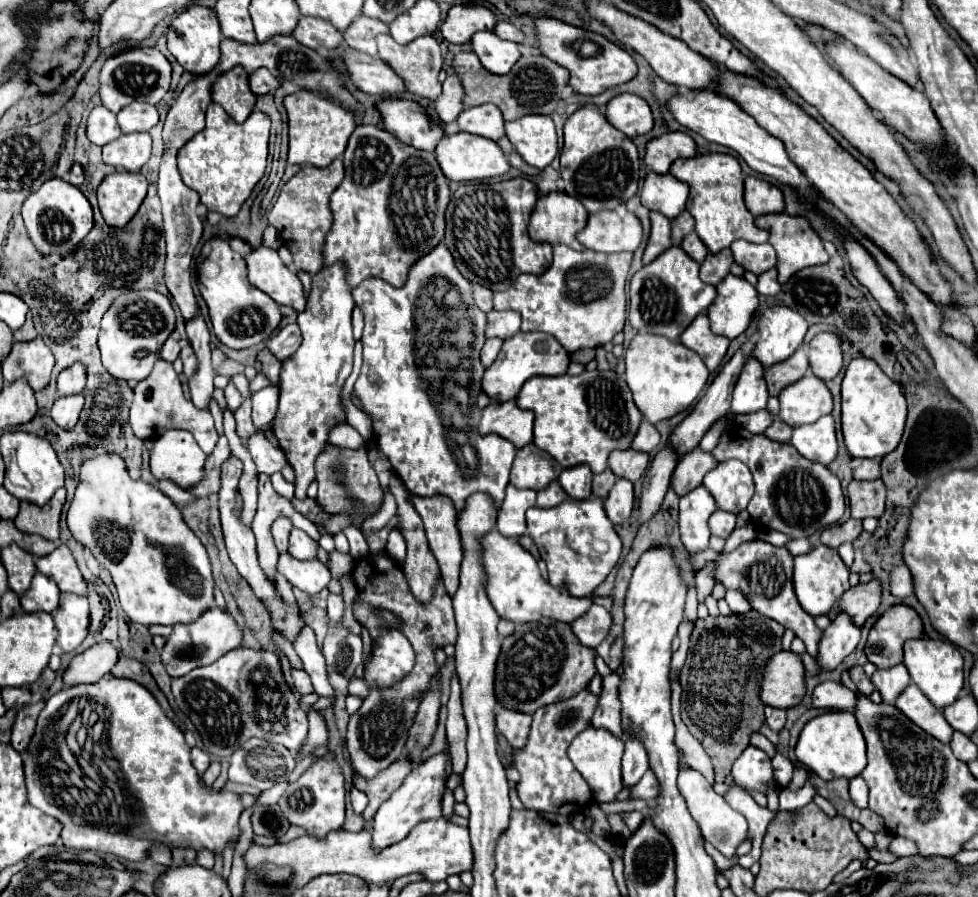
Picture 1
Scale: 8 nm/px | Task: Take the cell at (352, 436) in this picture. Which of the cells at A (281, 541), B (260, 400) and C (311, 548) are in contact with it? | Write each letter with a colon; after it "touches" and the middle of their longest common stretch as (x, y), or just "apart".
A: apart
B: apart
C: apart

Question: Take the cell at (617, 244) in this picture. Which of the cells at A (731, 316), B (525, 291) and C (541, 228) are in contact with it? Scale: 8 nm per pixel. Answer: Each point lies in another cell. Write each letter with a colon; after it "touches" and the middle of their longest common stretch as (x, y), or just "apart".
A: apart
B: touches (608, 252)
C: touches (579, 232)

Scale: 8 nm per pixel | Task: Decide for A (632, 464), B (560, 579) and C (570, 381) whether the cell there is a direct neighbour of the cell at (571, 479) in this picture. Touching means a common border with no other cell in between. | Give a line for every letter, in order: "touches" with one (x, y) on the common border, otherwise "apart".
A: apart
B: touches (579, 499)
C: touches (580, 464)

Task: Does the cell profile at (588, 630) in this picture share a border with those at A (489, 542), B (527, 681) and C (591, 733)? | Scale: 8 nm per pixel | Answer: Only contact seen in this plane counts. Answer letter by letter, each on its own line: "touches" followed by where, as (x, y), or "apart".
A: touches (582, 614)
B: touches (577, 638)
C: apart

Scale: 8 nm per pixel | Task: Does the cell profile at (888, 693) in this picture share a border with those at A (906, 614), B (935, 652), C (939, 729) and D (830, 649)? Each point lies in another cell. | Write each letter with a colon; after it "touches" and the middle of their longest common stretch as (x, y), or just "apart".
A: touches (890, 666)
B: touches (907, 671)
C: touches (902, 692)
D: apart

